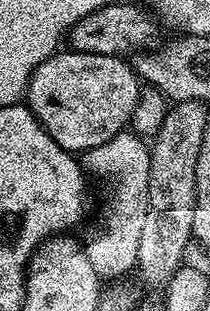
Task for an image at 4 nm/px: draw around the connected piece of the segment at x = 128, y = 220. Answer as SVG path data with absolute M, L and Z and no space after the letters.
M128 130L85 153L85 167L91 173L93 171L110 179L114 186L114 196L104 220L104 231L85 245L94 272L103 281L125 277L136 267L139 239L149 216L150 154L149 143L139 134Z

